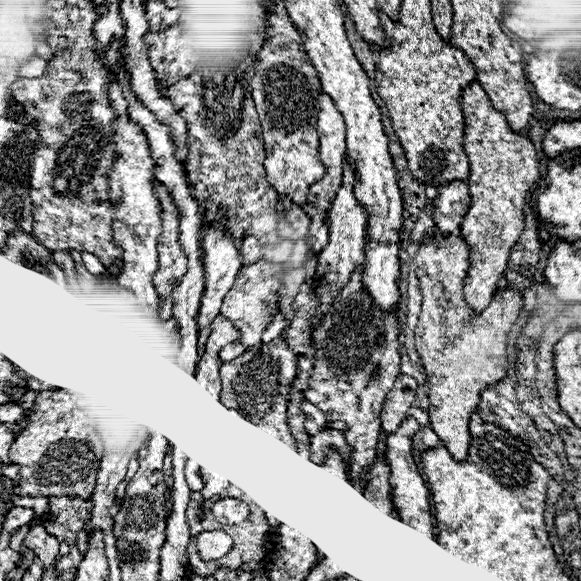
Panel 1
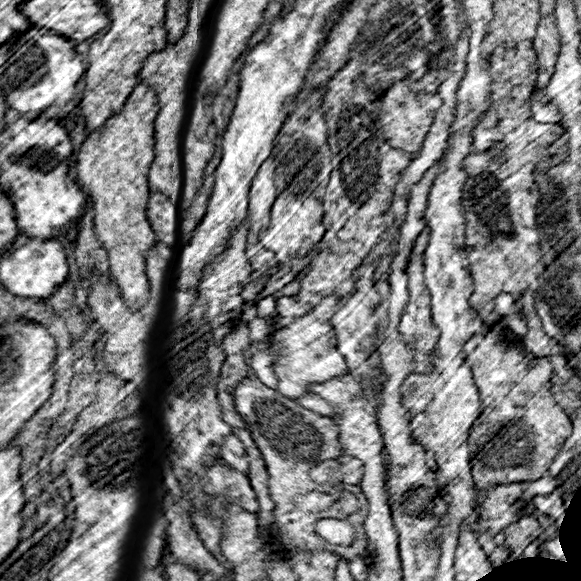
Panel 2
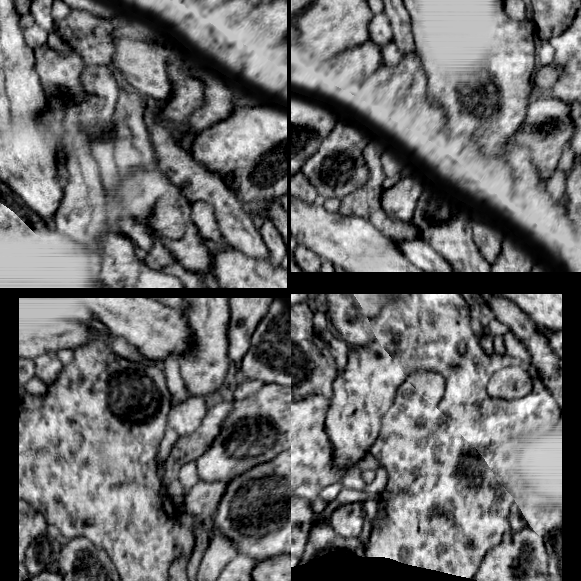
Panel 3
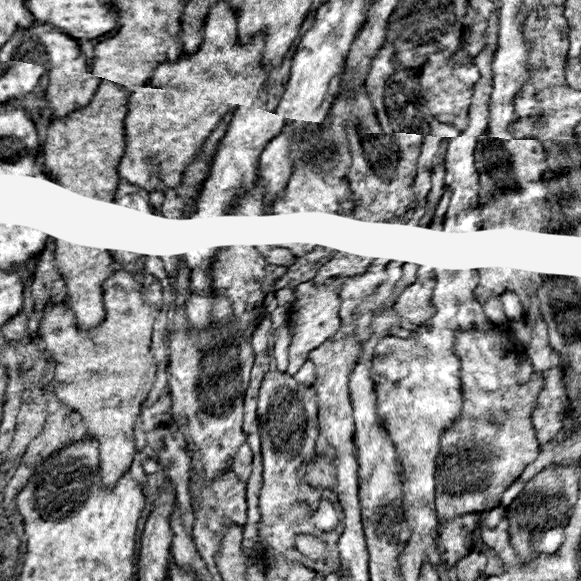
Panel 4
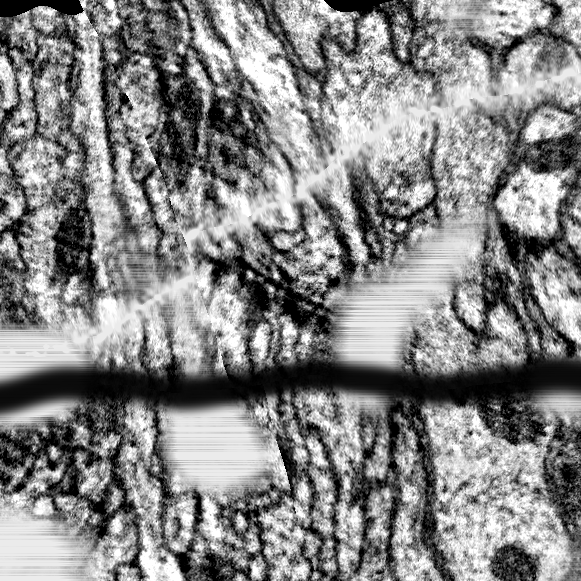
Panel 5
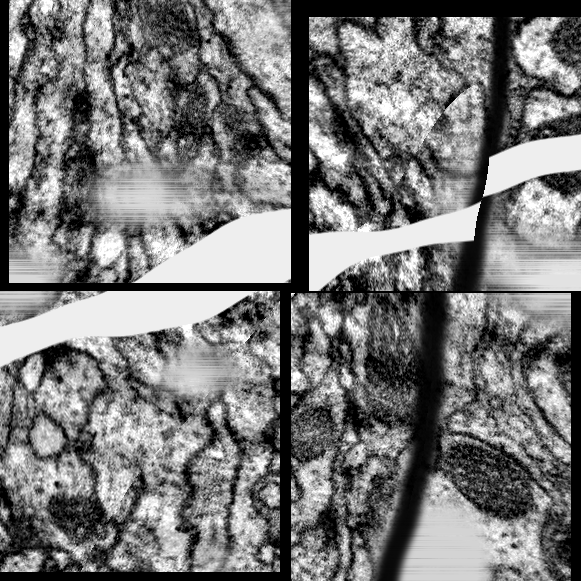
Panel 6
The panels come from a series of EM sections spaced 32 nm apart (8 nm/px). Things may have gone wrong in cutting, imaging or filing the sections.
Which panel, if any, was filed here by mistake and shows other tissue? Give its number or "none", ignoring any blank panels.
3

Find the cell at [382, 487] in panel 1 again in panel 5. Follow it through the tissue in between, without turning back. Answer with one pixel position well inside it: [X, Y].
[376, 469]

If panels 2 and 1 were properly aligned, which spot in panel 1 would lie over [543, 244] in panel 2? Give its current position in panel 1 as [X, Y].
[27, 205]

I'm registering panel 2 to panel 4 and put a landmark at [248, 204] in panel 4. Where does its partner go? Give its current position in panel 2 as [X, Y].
[238, 234]

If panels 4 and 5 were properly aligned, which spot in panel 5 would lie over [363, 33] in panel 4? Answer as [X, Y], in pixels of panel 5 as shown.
[214, 34]

